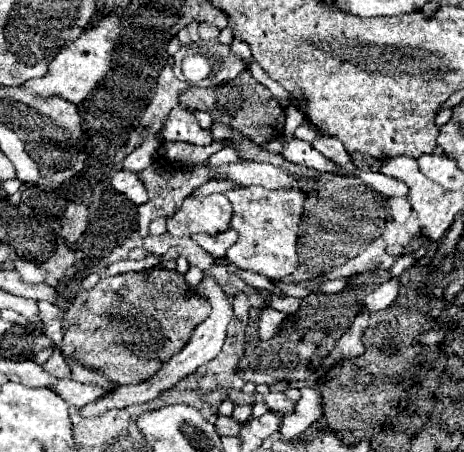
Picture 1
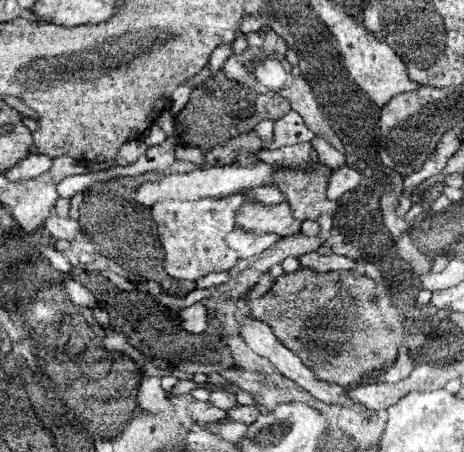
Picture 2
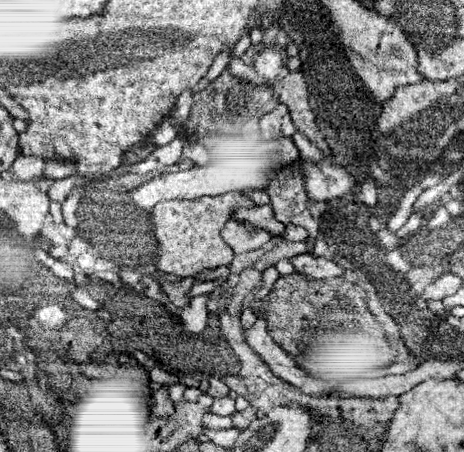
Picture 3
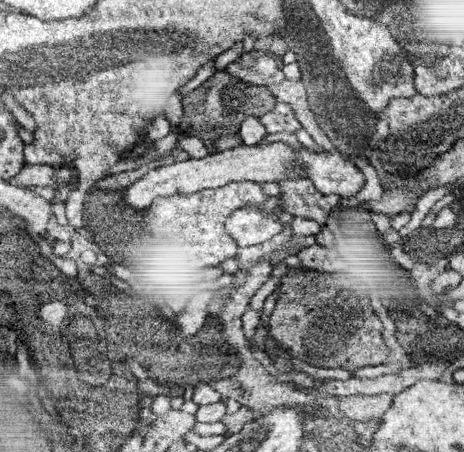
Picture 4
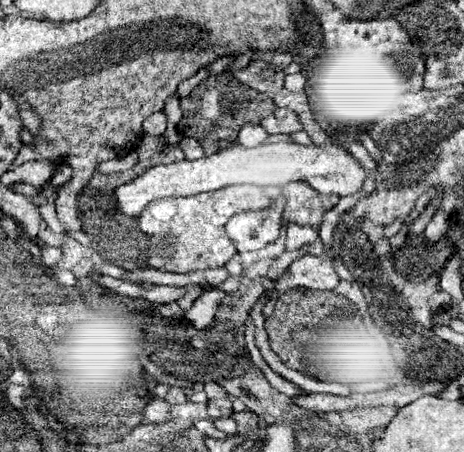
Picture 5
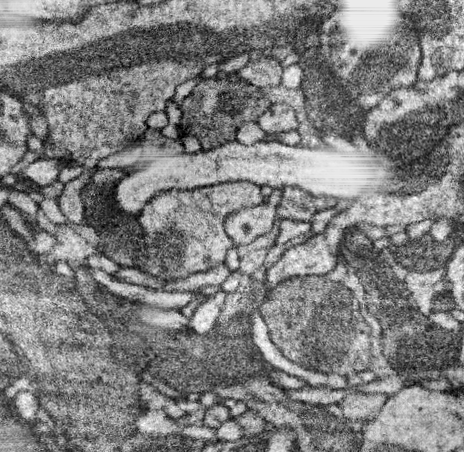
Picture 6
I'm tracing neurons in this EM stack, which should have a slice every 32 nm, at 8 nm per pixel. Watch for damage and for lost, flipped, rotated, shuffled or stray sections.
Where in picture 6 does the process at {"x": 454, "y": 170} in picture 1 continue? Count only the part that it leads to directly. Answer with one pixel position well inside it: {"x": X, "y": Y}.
{"x": 44, "y": 172}

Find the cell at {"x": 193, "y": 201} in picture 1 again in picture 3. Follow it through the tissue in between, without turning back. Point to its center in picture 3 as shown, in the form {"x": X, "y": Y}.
{"x": 262, "y": 217}

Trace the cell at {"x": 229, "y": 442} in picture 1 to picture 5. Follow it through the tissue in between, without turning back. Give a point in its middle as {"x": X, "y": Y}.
{"x": 204, "y": 426}

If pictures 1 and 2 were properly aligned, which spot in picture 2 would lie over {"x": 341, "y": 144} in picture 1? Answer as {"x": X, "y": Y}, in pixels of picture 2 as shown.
{"x": 120, "y": 148}

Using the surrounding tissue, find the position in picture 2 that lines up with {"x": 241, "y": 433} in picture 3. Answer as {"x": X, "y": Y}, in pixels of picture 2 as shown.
{"x": 243, "y": 428}

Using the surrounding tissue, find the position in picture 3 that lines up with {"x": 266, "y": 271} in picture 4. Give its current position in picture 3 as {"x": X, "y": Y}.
{"x": 259, "y": 276}

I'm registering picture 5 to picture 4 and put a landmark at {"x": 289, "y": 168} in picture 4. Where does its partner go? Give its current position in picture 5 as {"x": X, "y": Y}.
{"x": 288, "y": 170}

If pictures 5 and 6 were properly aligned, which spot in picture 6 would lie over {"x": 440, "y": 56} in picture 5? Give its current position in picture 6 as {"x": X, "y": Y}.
{"x": 432, "y": 40}

